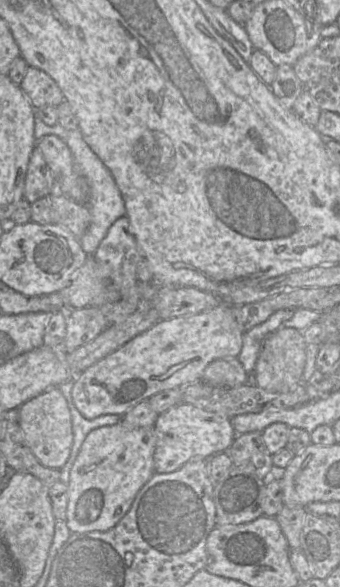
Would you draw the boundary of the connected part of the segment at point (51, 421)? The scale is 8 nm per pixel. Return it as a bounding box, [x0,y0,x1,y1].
[19,387,74,470]

